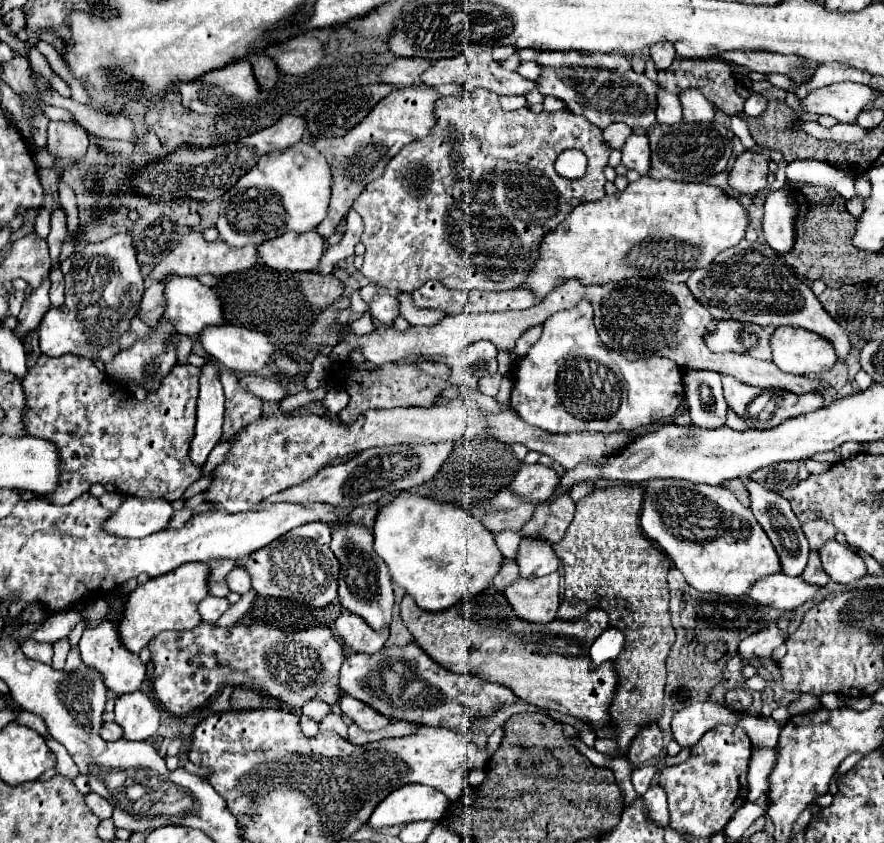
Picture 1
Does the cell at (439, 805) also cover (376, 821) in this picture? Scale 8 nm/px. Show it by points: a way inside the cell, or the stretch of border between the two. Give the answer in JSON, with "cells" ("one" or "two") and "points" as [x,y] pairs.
{"cells":"one","points":[[386,811]]}

